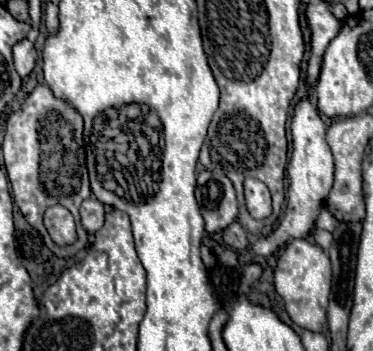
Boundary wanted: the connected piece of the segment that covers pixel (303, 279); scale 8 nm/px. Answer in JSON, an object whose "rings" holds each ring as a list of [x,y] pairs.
{"rings":[[[290,240],[284,252],[278,258],[276,270],[274,270],[274,290],[284,300],[284,308],[294,324],[300,328],[312,328],[312,332],[324,332],[328,334],[328,320],[326,320],[326,308],[328,308],[328,296],[330,296],[330,278],[332,268],[330,260],[324,254],[324,250],[312,240]]]}

